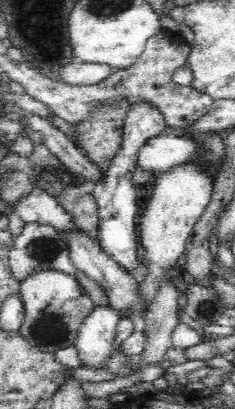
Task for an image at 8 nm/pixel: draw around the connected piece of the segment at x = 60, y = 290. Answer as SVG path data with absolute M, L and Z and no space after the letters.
M39 269L18 281L18 297L25 310L19 333L42 352L55 353L76 342L80 325L94 310L85 288L75 275L67 275L54 269Z

